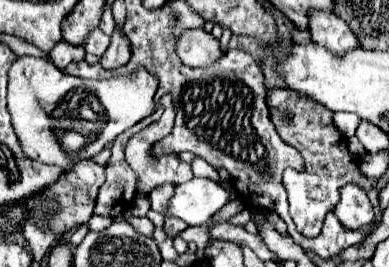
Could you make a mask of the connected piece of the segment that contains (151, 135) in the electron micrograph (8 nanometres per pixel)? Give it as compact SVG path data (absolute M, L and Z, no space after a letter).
M164 94L164 96L160 98L160 104L162 104L162 108L164 108L162 118L160 118L158 122L154 122L154 124L142 128L140 132L136 132L136 134L128 140L128 146L126 146L126 160L128 160L128 164L134 168L134 172L138 174L138 190L140 190L140 192L150 192L154 186L160 186L160 184L166 184L166 182L178 186L178 184L182 184L182 182L186 182L186 180L190 180L190 178L194 176L190 164L184 164L184 162L176 160L178 156L164 156L164 158L160 158L160 160L154 160L154 158L150 156L152 144L158 142L158 140L162 140L164 136L168 136L170 130L172 130L172 126L174 126L174 106L172 106L172 98L170 98L168 94Z

